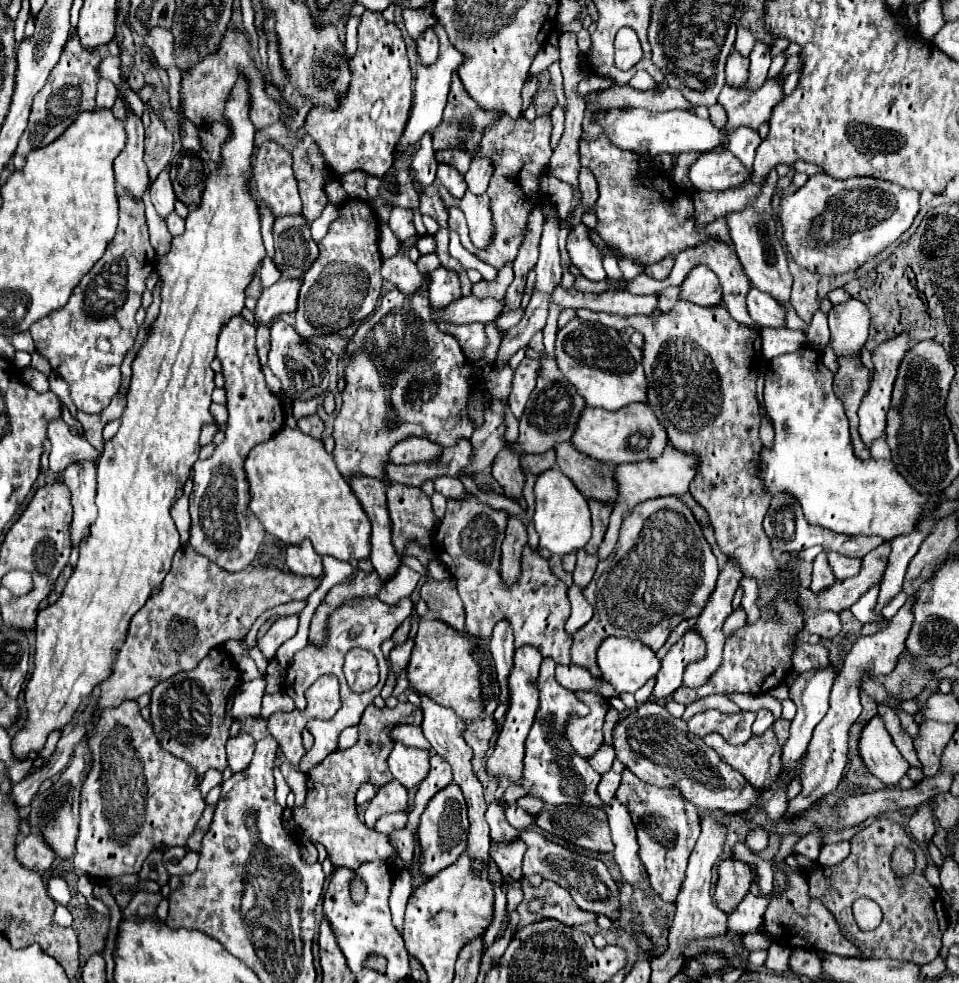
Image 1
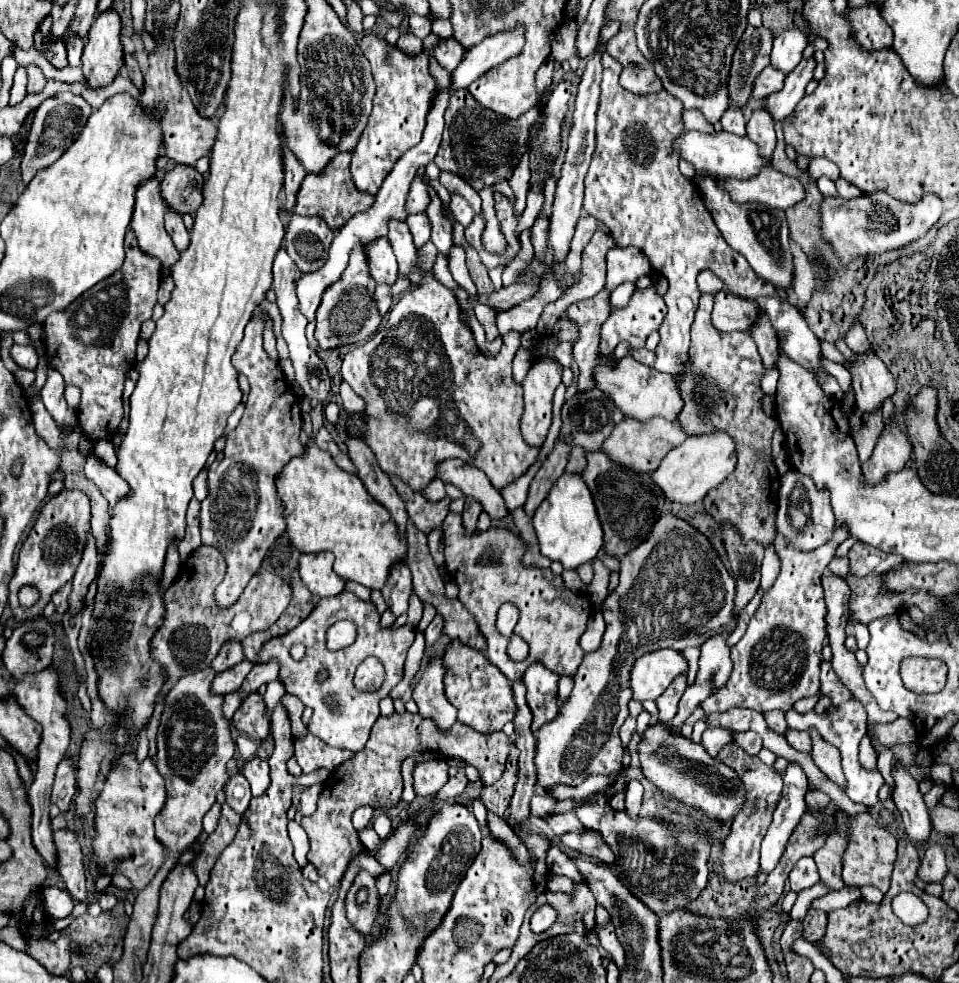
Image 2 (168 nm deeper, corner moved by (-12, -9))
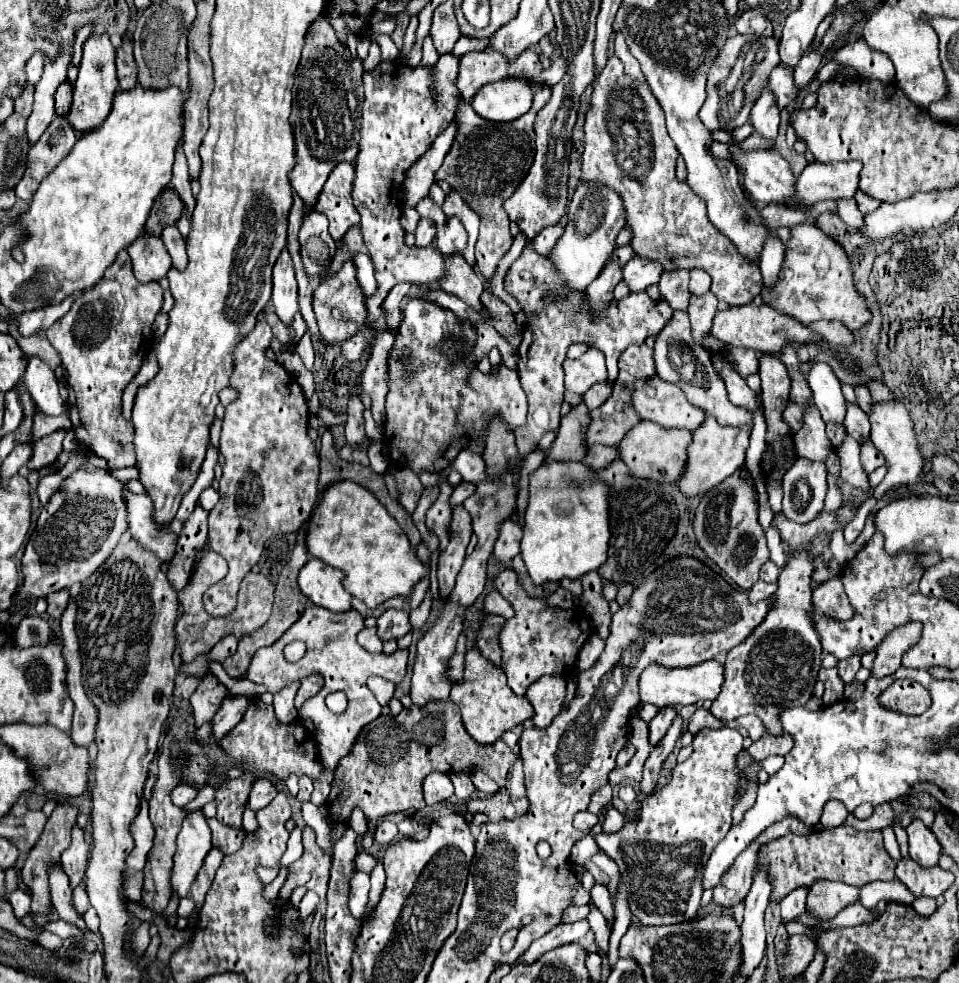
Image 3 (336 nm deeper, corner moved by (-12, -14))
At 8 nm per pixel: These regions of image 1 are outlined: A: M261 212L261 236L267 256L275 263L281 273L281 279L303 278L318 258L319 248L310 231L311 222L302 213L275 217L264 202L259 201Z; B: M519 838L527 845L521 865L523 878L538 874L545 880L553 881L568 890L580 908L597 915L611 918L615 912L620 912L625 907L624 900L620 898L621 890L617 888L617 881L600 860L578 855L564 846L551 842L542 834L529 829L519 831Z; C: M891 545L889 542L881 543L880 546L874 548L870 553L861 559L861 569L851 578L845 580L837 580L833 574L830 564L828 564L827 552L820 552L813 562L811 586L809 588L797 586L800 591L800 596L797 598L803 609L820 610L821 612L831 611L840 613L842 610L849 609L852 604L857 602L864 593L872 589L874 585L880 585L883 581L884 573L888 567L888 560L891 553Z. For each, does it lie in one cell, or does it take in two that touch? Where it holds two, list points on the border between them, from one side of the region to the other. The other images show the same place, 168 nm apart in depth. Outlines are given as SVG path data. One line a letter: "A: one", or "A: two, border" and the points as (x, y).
A: two, border (275, 217), (272, 222), (274, 261)
B: one
C: two, border (837, 581), (827, 589), (816, 594), (809, 588)

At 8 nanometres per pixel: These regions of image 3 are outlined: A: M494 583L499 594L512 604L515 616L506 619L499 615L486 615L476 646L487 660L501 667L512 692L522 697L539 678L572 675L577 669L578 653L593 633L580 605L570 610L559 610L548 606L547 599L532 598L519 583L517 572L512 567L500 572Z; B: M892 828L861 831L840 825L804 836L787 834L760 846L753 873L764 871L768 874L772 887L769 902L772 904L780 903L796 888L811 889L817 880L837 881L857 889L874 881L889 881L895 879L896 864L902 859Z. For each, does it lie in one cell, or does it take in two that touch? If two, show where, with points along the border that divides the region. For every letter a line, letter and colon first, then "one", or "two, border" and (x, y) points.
A: two, border (507, 619), (503, 623), (498, 637), (502, 651), (501, 666)
B: two, border (881, 830), (883, 848), (896, 863)

